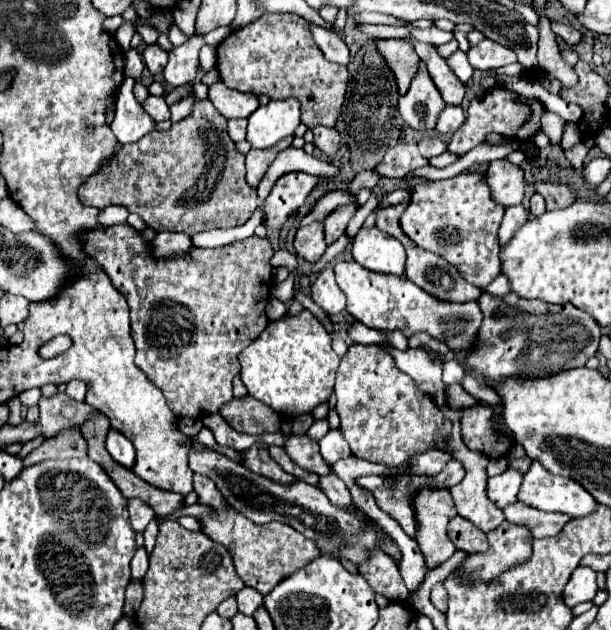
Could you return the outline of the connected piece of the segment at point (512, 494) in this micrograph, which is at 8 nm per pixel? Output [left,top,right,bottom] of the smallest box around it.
[488,467,522,509]

